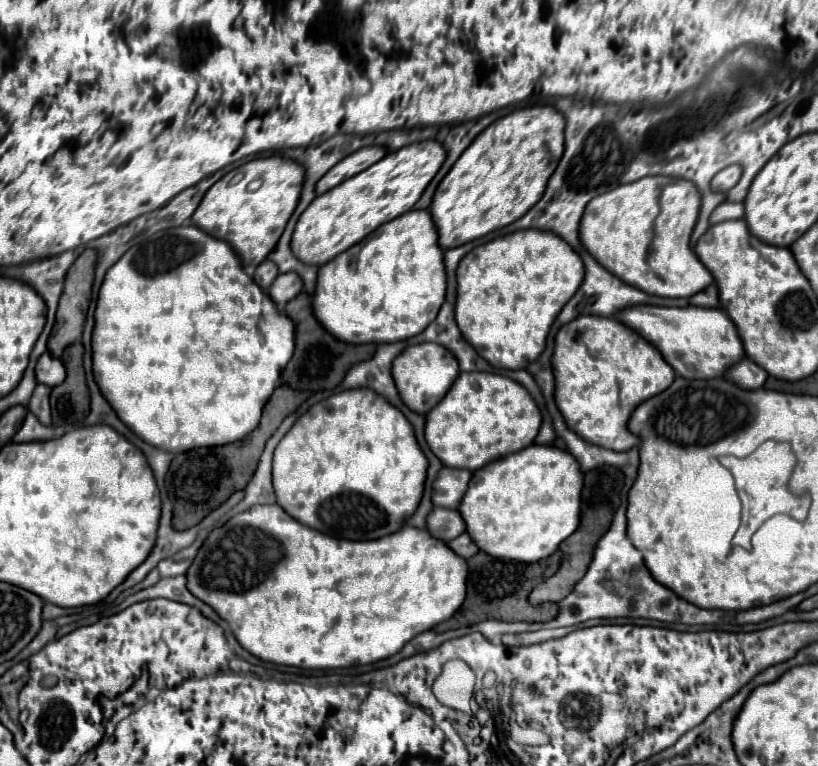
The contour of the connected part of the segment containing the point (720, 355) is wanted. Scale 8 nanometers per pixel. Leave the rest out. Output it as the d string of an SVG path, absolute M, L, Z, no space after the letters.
M630 305L616 313L616 319L628 329L652 343L664 361L686 379L714 379L744 357L738 331L730 317L720 309L704 307L658 307L658 305Z

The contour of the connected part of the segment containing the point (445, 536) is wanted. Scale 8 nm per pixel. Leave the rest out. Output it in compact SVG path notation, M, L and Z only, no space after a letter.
M436 507L426 517L426 529L428 529L428 533L432 537L448 543L454 537L462 535L466 527L464 527L464 521L462 521L462 517L460 517L458 511Z

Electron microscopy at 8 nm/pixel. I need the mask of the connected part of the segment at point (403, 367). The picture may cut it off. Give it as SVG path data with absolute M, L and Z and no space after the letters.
M420 343L406 347L392 363L392 379L396 383L400 399L410 411L422 415L428 413L446 395L446 389L450 389L458 373L460 371L458 371L458 363L454 361L454 355L446 353L442 345L434 345L434 343Z

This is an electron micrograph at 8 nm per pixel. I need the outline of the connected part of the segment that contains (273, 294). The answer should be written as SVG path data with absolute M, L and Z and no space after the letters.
M284 273L270 287L270 299L282 309L300 291L302 291L302 279L296 273Z

